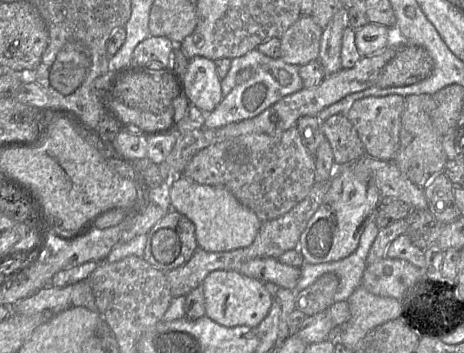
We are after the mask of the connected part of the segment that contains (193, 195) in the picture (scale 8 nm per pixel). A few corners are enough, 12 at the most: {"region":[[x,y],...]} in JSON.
{"region":[[179,175],[161,196],[198,247],[249,246],[262,225],[224,186]]}

